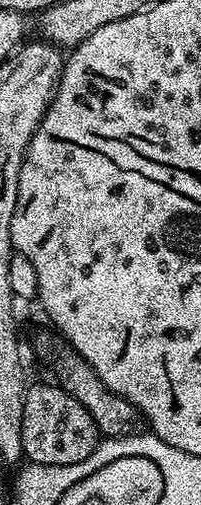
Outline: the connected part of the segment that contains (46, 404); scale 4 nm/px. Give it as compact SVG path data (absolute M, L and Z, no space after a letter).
M58 384L28 385L25 412L21 416L21 444L27 462L46 466L68 466L85 460L94 452L101 435L93 416L68 390Z

